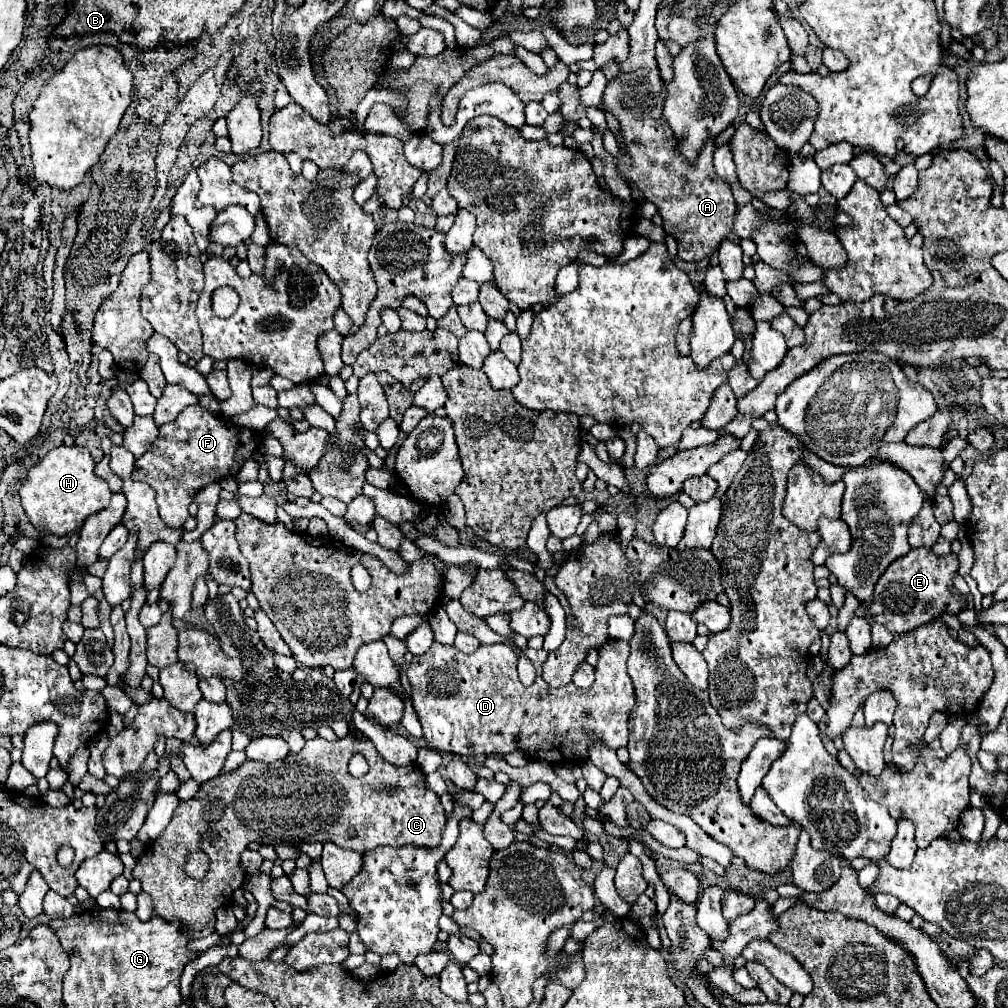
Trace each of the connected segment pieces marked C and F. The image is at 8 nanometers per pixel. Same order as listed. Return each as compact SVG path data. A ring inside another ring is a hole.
M350 736L340 738L340 740L336 740L336 742L328 742L328 740L324 740L324 738L314 738L314 740L308 740L306 746L304 746L298 754L288 754L288 758L284 758L284 760L280 760L280 762L264 764L264 762L246 760L246 762L244 762L238 770L234 770L232 774L218 774L218 776L214 776L212 780L200 784L200 790L198 790L198 794L196 794L192 800L186 800L186 802L180 802L180 804L178 804L178 808L174 810L172 822L166 826L166 830L162 832L162 836L158 836L158 838L150 844L150 848L138 858L136 868L132 870L132 874L134 874L136 880L142 882L142 890L144 890L146 894L152 896L154 910L156 910L158 916L162 916L162 918L168 920L168 922L180 922L182 926L188 926L188 934L192 934L192 938L204 938L204 936L208 936L208 934L214 932L214 922L216 922L214 912L216 912L216 908L220 908L220 906L230 906L230 904L232 904L232 892L234 892L236 888L240 888L245 882L245 873L241 867L240 858L242 852L246 850L246 846L248 846L250 842L260 842L260 844L270 844L270 846L300 846L302 842L334 842L334 844L340 846L340 848L356 850L356 852L360 852L360 854L364 854L364 852L368 852L368 850L372 850L372 848L376 848L376 846L422 846L422 848L436 848L436 846L440 846L444 824L446 824L446 816L444 816L444 808L442 808L442 804L440 804L440 798L438 798L434 792L430 792L428 788L424 788L424 772L418 770L414 764L398 768L398 766L386 762L386 760L378 754L378 750L376 750L376 746L372 744L372 740L368 740L368 738L362 738L362 740L358 740L358 742L352 740ZM358 752L364 754L364 758L366 758L366 762L368 762L368 766L370 766L370 768L368 768L368 774L362 776L362 778L354 778L354 776L348 772L348 760L350 760L354 754L358 754ZM348 828L354 830L354 836L352 836L352 838L348 838ZM196 850L202 850L202 852L208 856L208 860L210 860L210 868L208 868L208 872L206 872L206 876L204 876L202 880L194 880L194 878L190 878L190 876L184 872L184 866L186 866L188 856L190 856L192 852L196 852Z
M186 406L174 422L160 426L160 434L148 452L134 462L132 478L150 484L156 490L156 504L164 522L172 528L182 528L190 516L190 494L210 482L236 476L244 460L258 448L258 442L260 436L254 430L232 426L220 414L210 414L202 406Z

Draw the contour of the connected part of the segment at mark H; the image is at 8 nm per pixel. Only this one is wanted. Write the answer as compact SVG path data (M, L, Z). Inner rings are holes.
M58 446L50 450L34 468L30 468L20 488L20 500L32 526L40 534L56 536L80 530L88 516L98 514L108 506L110 496L108 484L94 474L94 460L82 446Z

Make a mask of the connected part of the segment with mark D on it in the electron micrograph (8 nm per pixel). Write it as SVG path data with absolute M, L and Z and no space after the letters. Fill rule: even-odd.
M608 640L600 648L596 680L592 688L582 690L574 684L564 688L550 688L540 678L540 666L544 658L548 658L546 650L522 650L530 658L536 668L536 680L532 686L522 686L516 672L516 650L510 644L482 644L474 654L464 654L456 646L432 646L426 654L414 656L412 664L406 670L406 676L412 684L412 704L418 712L420 724L424 728L424 738L430 748L438 752L450 752L458 756L490 756L490 754L508 754L516 750L516 736L520 738L520 748L526 756L534 760L546 760L550 764L574 762L580 756L586 758L586 732L592 730L600 734L612 748L620 748L628 744L628 714L634 708L634 686L626 672L628 660L628 642L624 640Z

